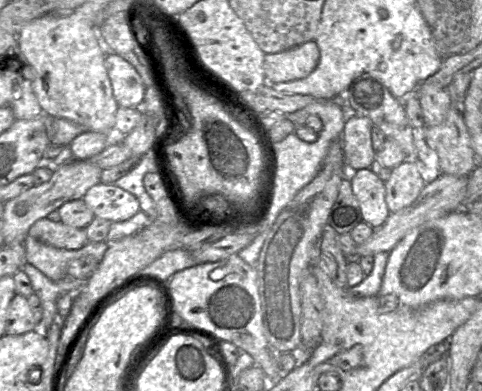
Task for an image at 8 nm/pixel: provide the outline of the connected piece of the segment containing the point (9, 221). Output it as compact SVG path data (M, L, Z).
M72 160L54 167L54 173L48 182L36 185L19 196L4 203L3 237L5 246L24 243L33 224L58 210L62 205L73 200L83 199L87 191L100 183L103 169L90 161Z

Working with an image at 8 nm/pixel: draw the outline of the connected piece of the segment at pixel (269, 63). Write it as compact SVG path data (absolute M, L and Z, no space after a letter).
M314 40L275 54L266 54L263 68L267 81L280 83L306 78L317 67L320 50Z

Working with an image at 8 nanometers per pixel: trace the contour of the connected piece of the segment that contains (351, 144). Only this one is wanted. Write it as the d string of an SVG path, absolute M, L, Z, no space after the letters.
M357 114L347 118L342 133L344 161L347 167L355 170L370 169L376 159L372 147L371 129L373 122Z

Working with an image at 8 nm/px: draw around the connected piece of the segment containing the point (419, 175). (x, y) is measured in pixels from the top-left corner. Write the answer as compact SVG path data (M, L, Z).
M407 159L391 170L391 176L385 182L385 201L390 213L397 213L415 201L425 185L425 176L425 172L415 159Z

